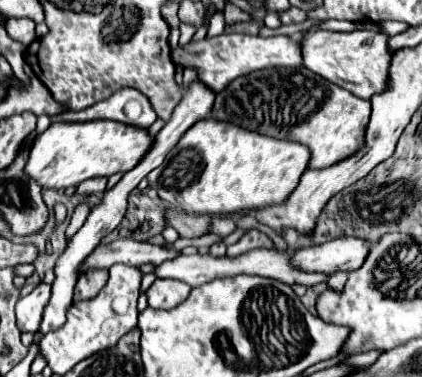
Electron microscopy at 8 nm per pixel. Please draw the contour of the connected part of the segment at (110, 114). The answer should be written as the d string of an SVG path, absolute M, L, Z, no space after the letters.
M122 89L118 95L112 95L110 99L96 103L94 107L82 109L82 111L68 111L56 117L40 115L36 133L42 133L50 123L54 121L90 121L90 119L112 119L112 121L122 121L126 125L134 125L140 129L148 129L156 121L156 113L150 107L150 101L146 95L142 95L136 89Z

